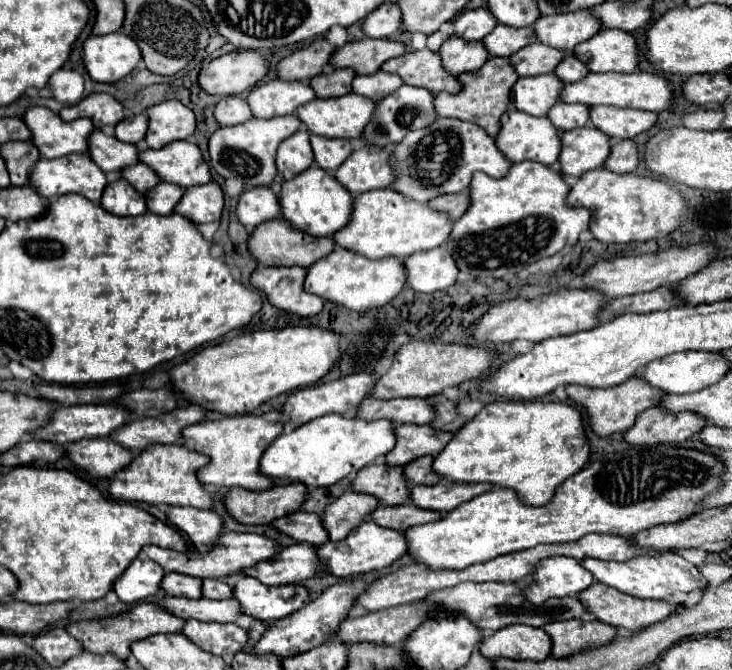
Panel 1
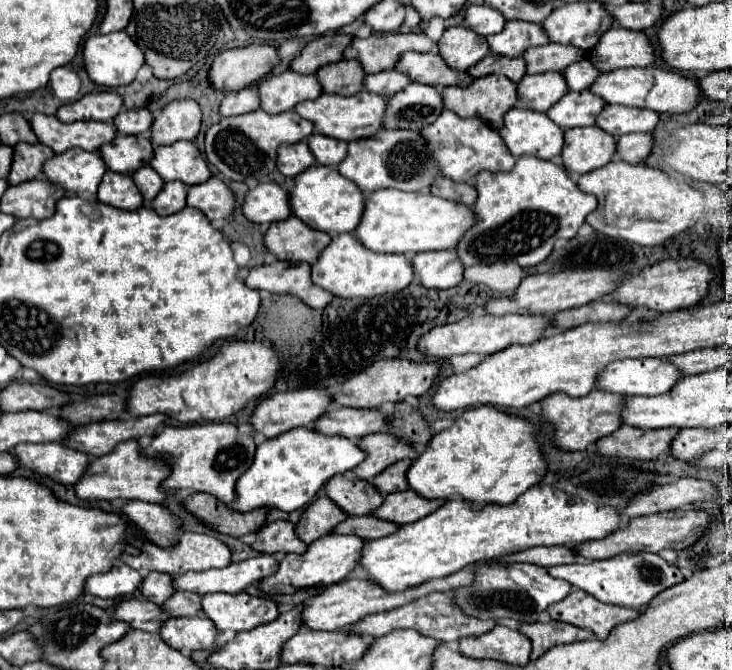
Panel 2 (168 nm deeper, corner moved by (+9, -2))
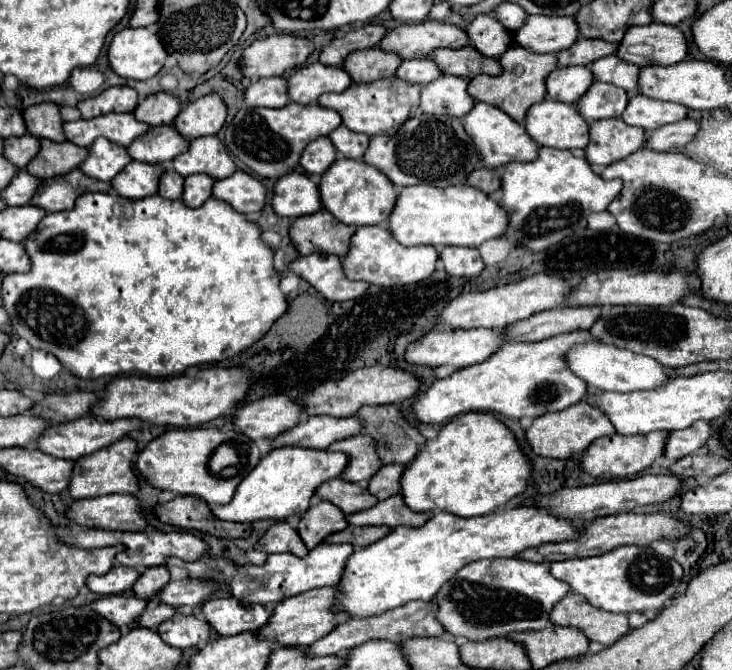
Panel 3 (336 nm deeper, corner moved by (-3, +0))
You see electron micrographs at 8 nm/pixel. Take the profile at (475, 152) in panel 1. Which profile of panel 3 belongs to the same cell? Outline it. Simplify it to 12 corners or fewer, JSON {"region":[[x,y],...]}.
{"region":[[476,103],[462,125],[486,169],[536,159],[504,111]]}

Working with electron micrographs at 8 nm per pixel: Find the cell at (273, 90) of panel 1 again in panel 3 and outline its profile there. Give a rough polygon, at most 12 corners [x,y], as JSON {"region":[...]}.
{"region":[[304,65],[288,77],[292,103],[352,85],[340,67]]}

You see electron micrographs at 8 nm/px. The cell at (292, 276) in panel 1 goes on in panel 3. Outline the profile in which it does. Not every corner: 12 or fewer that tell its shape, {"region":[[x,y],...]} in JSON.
{"region":[[336,255],[298,257],[286,271],[330,301],[356,299],[364,281],[344,279]]}

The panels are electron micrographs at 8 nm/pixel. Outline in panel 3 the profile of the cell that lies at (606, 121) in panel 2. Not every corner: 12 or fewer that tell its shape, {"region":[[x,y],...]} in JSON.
{"region":[[630,97],[620,119],[644,131],[684,119],[684,105]]}

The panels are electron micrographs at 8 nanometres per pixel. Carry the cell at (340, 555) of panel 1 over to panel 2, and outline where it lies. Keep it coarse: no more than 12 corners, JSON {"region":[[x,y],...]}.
{"region":[[324,535],[288,553],[258,589],[272,597],[348,579],[364,541]]}

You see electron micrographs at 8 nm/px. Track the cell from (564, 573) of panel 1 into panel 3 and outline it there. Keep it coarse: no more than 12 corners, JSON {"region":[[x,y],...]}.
{"region":[[480,559],[436,595],[448,633],[544,629],[570,585],[546,563]]}

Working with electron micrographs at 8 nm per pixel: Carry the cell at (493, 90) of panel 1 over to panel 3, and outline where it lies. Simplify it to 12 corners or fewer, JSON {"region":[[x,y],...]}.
{"region":[[512,45],[502,73],[474,77],[468,93],[524,123],[546,95],[556,55]]}

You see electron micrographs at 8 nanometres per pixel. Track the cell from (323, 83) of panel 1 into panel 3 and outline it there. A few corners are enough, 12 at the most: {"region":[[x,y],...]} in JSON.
{"region":[[376,49],[350,53],[352,83],[392,77],[402,61]]}

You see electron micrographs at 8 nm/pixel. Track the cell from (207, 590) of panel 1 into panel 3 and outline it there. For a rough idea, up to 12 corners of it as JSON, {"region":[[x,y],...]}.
{"region":[[152,599],[140,627],[156,629],[162,621],[178,615],[180,609]]}

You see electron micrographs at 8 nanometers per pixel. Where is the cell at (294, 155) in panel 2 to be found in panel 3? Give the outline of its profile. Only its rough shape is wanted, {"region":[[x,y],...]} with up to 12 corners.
{"region":[[328,137],[304,149],[300,165],[308,175],[322,175],[336,149]]}

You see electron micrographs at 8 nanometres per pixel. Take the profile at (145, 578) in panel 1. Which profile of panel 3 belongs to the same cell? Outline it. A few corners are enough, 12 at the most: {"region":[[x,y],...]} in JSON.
{"region":[[114,565],[106,575],[88,577],[96,595],[130,591],[140,573]]}

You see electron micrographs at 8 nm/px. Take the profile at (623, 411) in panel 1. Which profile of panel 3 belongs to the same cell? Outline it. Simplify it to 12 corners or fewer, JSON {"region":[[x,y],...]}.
{"region":[[580,401],[534,419],[536,455],[570,459],[614,433],[604,411]]}

